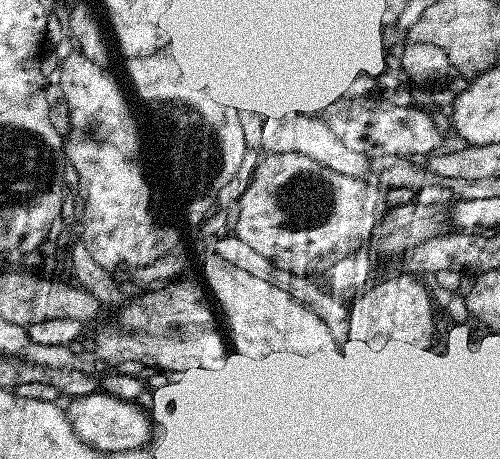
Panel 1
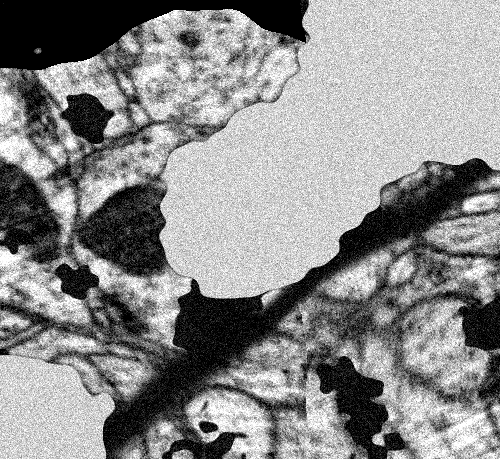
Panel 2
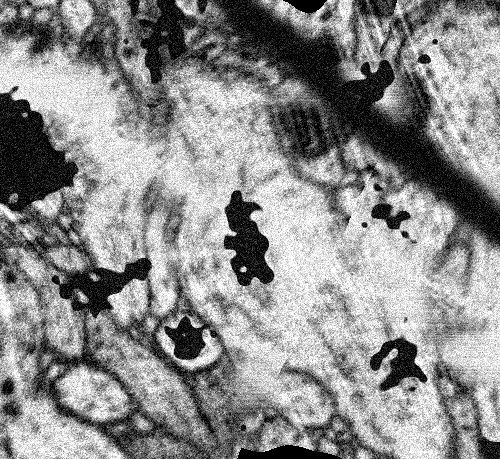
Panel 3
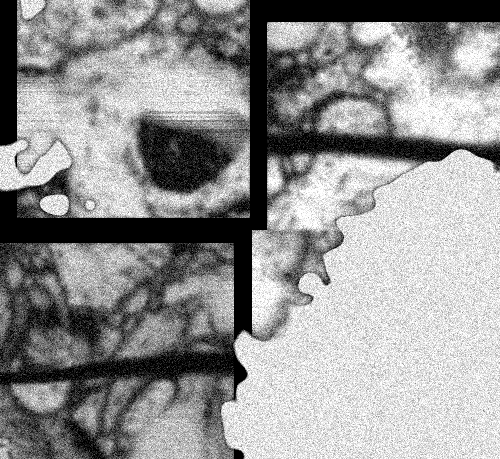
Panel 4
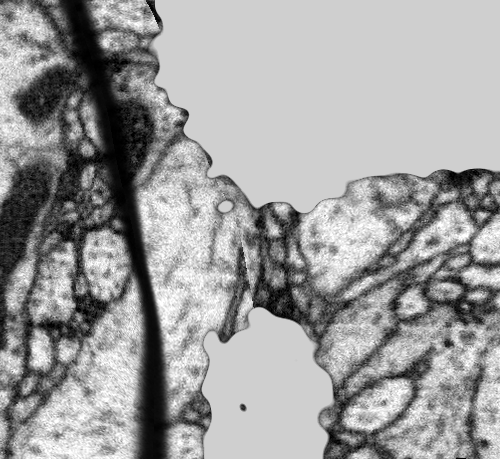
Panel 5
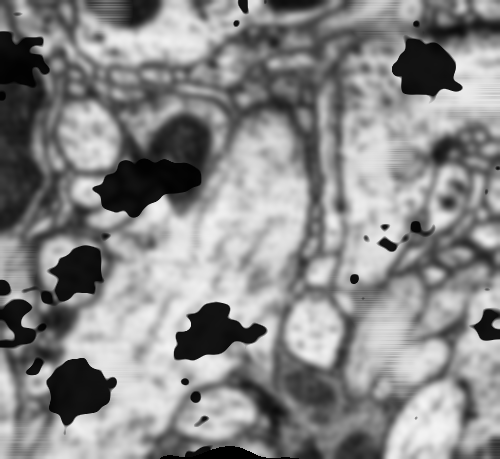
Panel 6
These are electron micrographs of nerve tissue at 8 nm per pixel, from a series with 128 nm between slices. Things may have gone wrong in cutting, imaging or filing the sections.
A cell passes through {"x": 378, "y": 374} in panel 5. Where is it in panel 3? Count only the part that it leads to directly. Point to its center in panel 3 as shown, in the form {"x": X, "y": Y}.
{"x": 66, "y": 325}

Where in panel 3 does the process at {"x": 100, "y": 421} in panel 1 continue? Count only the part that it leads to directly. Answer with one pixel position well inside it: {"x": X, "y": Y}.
{"x": 92, "y": 393}

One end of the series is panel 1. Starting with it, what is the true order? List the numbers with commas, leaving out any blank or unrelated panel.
1, 2, 4, 5, 6, 3

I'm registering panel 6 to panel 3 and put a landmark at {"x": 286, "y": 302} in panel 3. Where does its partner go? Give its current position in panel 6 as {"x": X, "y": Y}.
{"x": 190, "y": 286}

